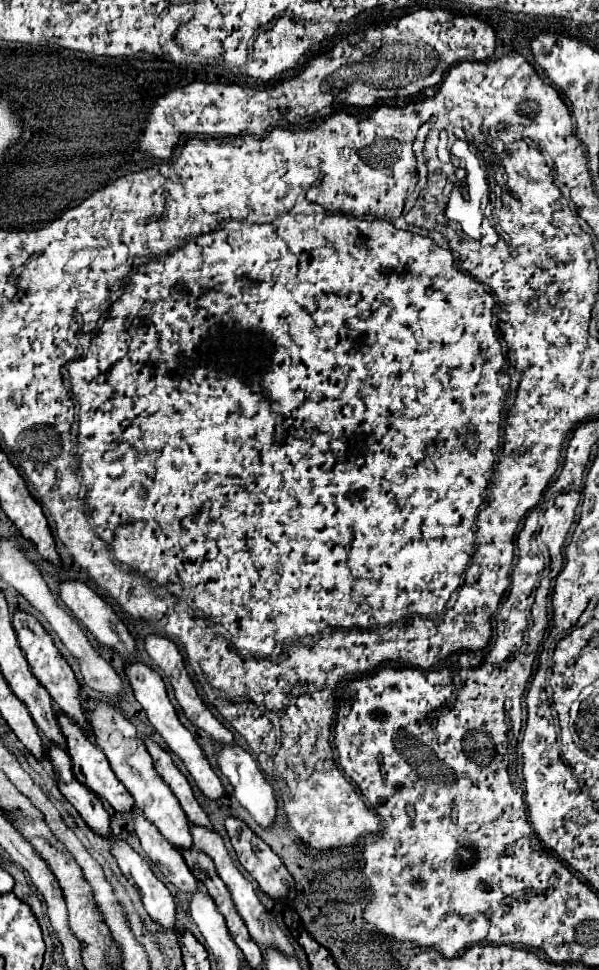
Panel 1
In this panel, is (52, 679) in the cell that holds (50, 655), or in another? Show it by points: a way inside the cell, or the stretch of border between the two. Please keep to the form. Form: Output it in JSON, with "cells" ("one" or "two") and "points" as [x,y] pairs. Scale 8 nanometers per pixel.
{"cells":"one","points":[[54,668]]}

